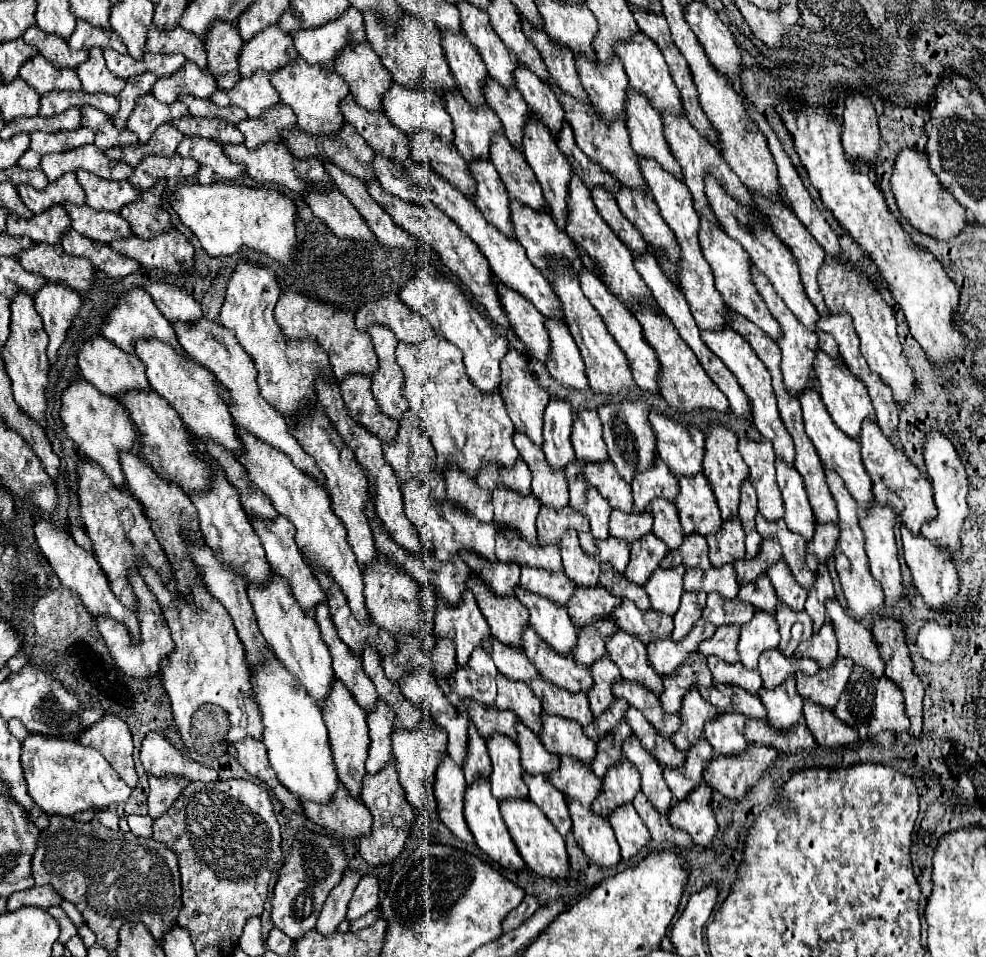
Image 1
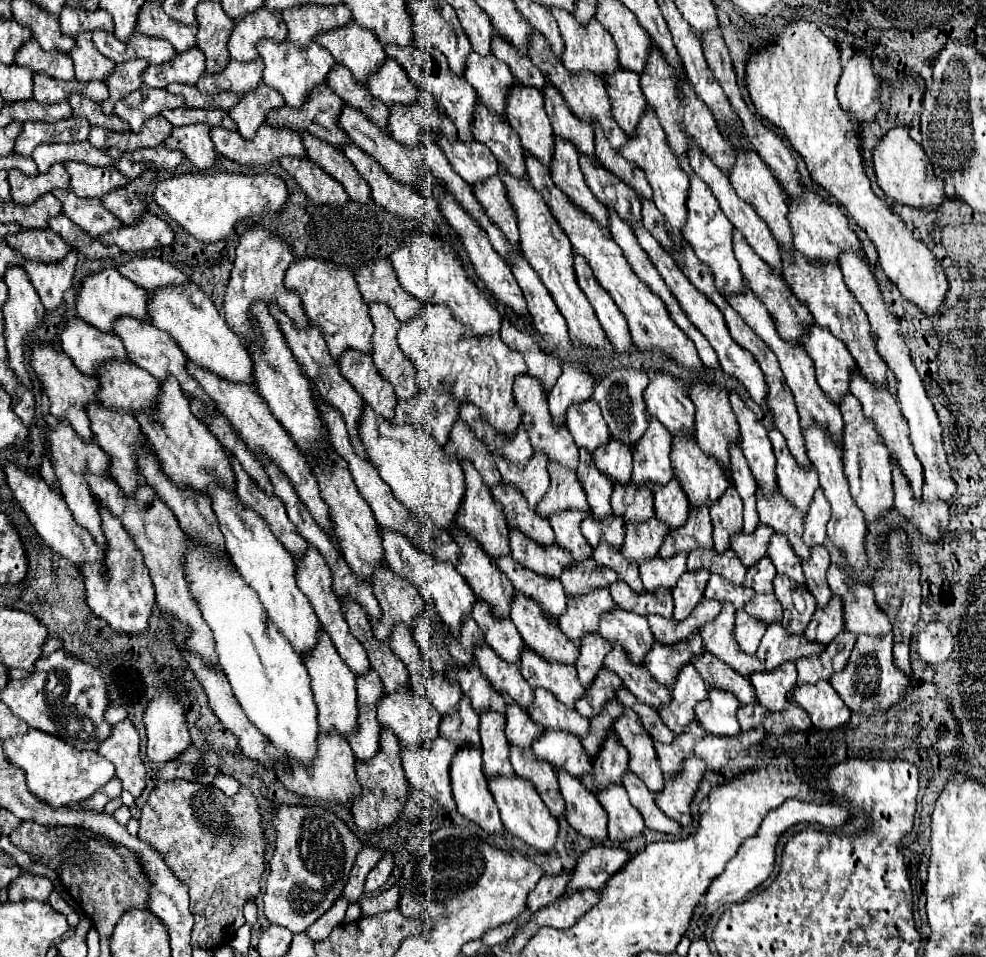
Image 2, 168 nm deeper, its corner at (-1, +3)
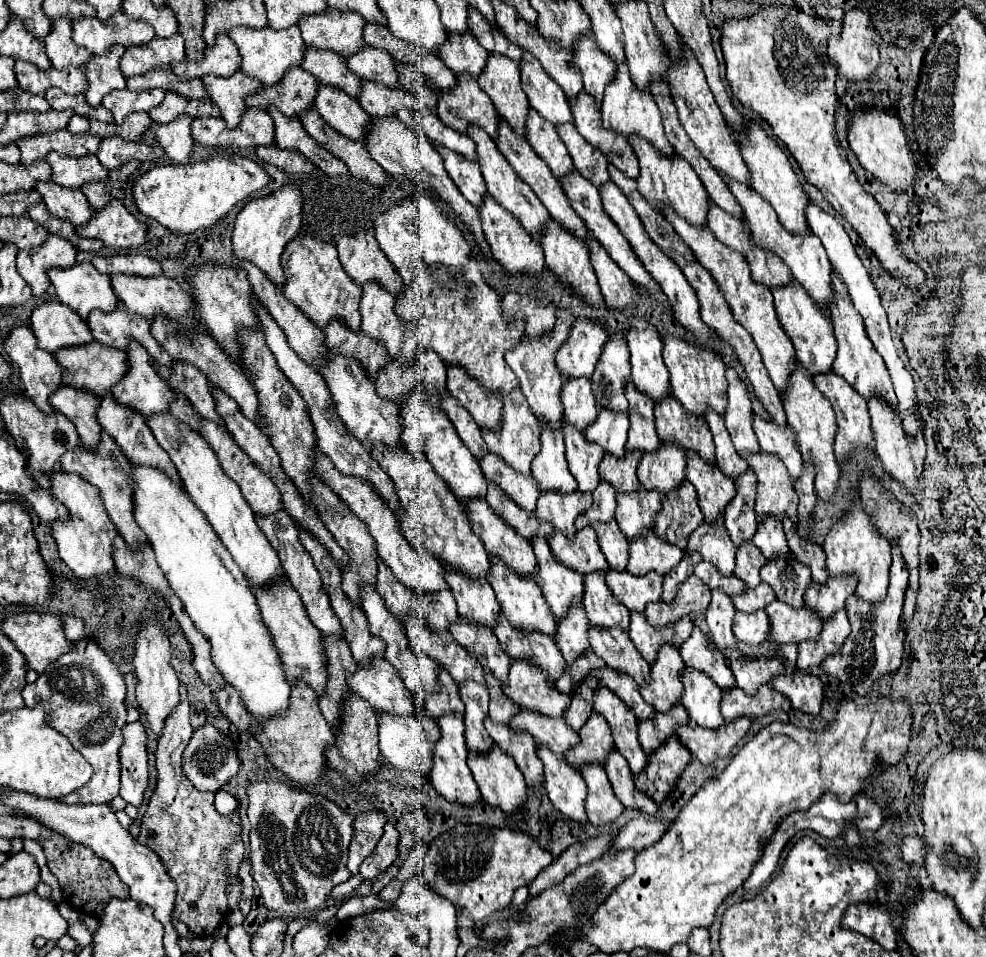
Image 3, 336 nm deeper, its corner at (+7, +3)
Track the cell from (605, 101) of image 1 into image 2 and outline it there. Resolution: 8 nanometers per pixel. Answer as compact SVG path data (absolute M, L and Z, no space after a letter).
M552 9L554 19L558 21L560 33L564 37L566 43L566 51L562 57L562 63L568 71L576 73L576 71L592 71L596 75L608 77L610 73L616 73L620 69L618 63L618 53L616 53L616 45L612 41L612 37L606 33L606 29L598 23L598 21L590 21L590 25L580 25L568 11L564 9Z

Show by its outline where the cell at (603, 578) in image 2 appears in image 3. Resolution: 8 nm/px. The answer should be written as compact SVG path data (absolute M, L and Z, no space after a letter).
M592 527L576 531L574 537L564 537L562 533L554 531L548 543L554 557L578 573L592 573L598 569L608 571L608 561L598 547L598 539Z

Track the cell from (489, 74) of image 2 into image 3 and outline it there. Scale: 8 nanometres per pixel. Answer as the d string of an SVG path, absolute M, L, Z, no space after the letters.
M470 29L468 33L448 33L448 43L440 45L438 55L456 75L470 73L472 77L482 73L488 59L488 51L472 37Z

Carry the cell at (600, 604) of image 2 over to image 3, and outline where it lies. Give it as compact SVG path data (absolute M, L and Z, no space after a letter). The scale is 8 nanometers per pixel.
M534 537L532 543L536 561L538 561L538 571L536 571L536 583L542 587L544 597L550 605L552 615L564 617L568 613L568 607L574 599L582 599L584 595L584 583L582 575L560 561L552 557L550 545L544 537Z

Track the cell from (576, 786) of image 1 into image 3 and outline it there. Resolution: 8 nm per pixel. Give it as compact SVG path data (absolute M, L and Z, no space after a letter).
M520 709L516 717L512 717L510 727L516 731L528 731L536 745L550 749L558 757L578 743L578 733L564 721L564 717L540 717L540 713L528 713L528 709Z

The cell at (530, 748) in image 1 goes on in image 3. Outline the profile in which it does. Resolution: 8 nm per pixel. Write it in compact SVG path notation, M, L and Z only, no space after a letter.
M478 657L478 661L480 661L482 667L484 667L486 685L488 685L488 689L490 689L490 711L488 711L488 713L490 713L490 719L492 719L494 723L504 723L504 725L506 725L506 723L510 723L512 715L518 713L520 707L518 707L514 701L508 701L508 697L502 693L500 681L496 681L496 677L492 677L492 673L490 673L484 657Z

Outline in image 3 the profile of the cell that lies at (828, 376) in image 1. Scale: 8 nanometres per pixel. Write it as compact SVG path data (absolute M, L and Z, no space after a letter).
M792 279L792 285L786 285L784 289L772 289L772 295L778 321L784 333L788 333L788 337L792 339L796 355L800 357L798 361L810 371L810 375L830 371L836 357L836 337L830 317L808 297L806 289L796 279Z

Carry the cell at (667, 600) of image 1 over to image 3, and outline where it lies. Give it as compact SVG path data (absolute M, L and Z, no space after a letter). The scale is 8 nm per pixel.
M652 527L652 533L648 533L648 537L636 537L636 541L630 541L626 569L638 577L650 571L664 575L672 571L676 563L680 563L680 559L682 551L676 549L676 545L668 545L668 541L660 541Z

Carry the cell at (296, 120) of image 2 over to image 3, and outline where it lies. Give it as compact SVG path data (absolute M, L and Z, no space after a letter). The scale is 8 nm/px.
M292 67L276 85L260 87L256 93L248 95L246 105L256 109L266 109L274 105L286 117L298 117L302 111L314 105L316 87L316 77L312 77L308 71L300 67Z

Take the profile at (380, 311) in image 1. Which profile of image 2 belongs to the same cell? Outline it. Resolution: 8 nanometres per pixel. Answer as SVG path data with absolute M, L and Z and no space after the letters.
M376 261L358 269L356 283L366 305L384 303L400 321L410 321L422 309L420 301L400 287L390 261Z

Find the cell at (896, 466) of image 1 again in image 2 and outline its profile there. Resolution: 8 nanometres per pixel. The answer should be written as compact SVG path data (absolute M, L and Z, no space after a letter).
M864 375L852 377L852 381L850 381L850 393L852 393L856 399L860 399L862 409L864 409L864 417L874 423L876 431L880 433L884 445L886 445L888 451L890 451L890 459L896 461L896 465L900 467L900 471L902 471L904 477L908 479L908 485L910 485L914 497L920 499L922 487L924 487L924 471L922 471L922 465L920 465L918 457L914 455L912 445L908 443L908 427L906 427L906 421L904 421L904 417L902 417L902 413L900 413L900 409L898 409L896 399L888 393L888 389L878 389L878 387L874 389L872 383L866 381Z

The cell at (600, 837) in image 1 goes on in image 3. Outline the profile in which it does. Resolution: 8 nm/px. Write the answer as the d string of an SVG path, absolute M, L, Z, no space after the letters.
M538 747L538 757L544 765L544 789L552 801L552 805L566 817L588 823L586 817L586 783L568 761L560 761L548 749Z

